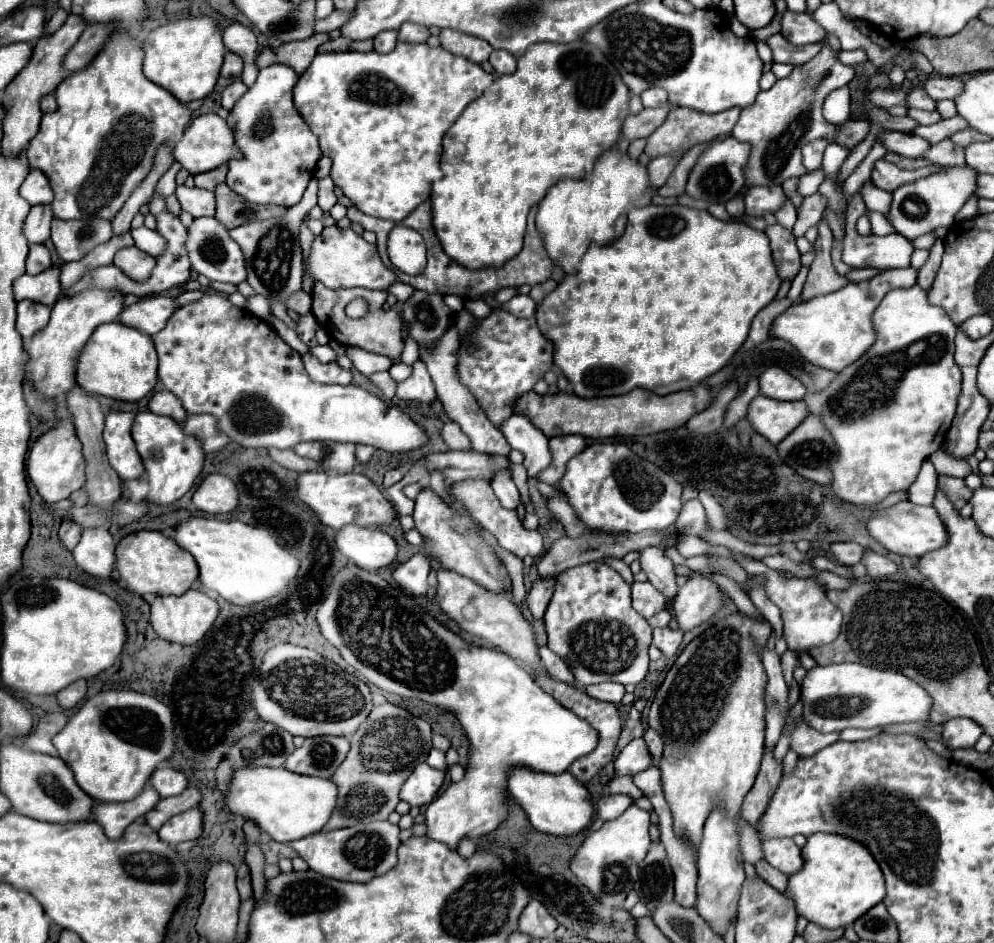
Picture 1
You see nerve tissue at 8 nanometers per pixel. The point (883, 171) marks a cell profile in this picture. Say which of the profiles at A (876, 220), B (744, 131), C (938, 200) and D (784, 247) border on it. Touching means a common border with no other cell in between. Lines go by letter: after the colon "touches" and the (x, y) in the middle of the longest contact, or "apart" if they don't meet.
A: apart
B: apart
C: touches (918, 178)
D: apart

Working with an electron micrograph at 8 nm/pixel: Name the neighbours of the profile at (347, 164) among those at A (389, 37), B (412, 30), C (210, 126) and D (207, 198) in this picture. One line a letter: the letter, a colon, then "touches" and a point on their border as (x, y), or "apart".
A: touches (388, 52)
B: touches (411, 42)
C: apart
D: apart

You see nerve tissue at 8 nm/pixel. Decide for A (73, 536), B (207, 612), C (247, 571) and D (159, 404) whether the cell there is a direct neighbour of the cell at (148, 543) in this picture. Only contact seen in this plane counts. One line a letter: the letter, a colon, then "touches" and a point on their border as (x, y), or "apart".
A: apart
B: touches (174, 595)
C: touches (188, 551)
D: apart

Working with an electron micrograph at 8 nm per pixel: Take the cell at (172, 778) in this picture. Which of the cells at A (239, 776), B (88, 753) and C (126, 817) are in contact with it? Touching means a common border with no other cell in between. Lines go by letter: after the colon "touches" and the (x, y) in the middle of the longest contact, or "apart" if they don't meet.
A: apart
B: touches (152, 772)
C: touches (155, 790)

